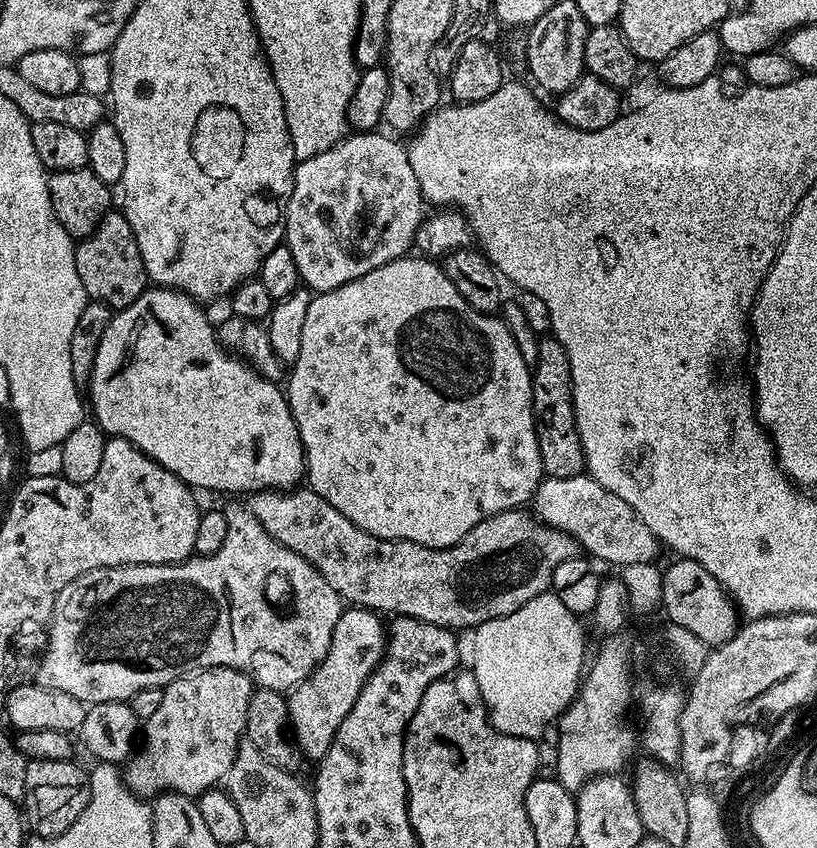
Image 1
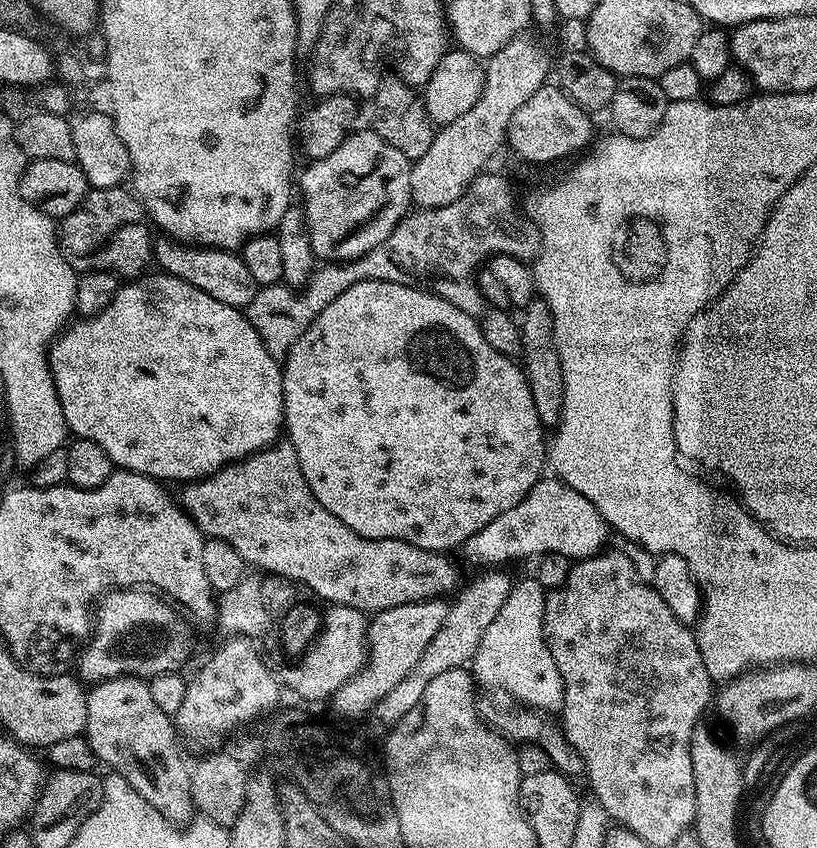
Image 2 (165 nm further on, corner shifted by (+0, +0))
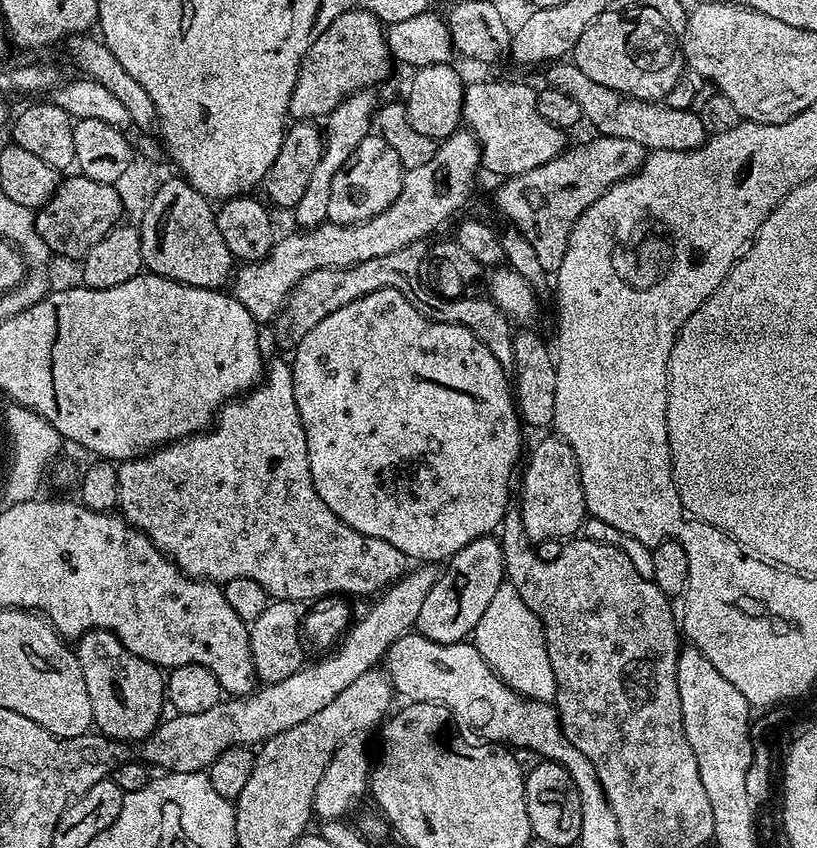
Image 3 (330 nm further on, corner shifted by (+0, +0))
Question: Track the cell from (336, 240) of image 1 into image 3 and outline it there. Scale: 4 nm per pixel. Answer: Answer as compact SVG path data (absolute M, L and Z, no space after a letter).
M370 134L360 143L334 174L334 182L330 182L330 210L328 220L333 224L360 224L364 220L382 214L398 198L398 190L402 190L405 168L398 162L398 154L394 154L391 146L378 134Z

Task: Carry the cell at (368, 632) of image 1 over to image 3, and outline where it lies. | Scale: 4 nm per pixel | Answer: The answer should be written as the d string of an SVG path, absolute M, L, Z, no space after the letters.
M495 535L483 536L458 550L447 561L446 570L441 571L438 582L426 594L422 610L418 610L415 631L443 644L458 644L467 641L475 633L486 606L494 599L494 594L505 584L504 551Z

